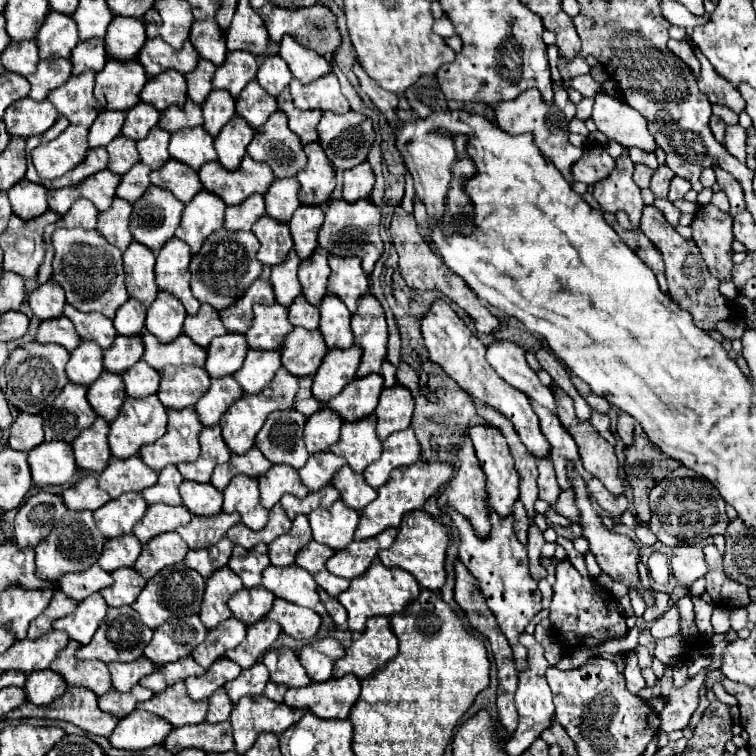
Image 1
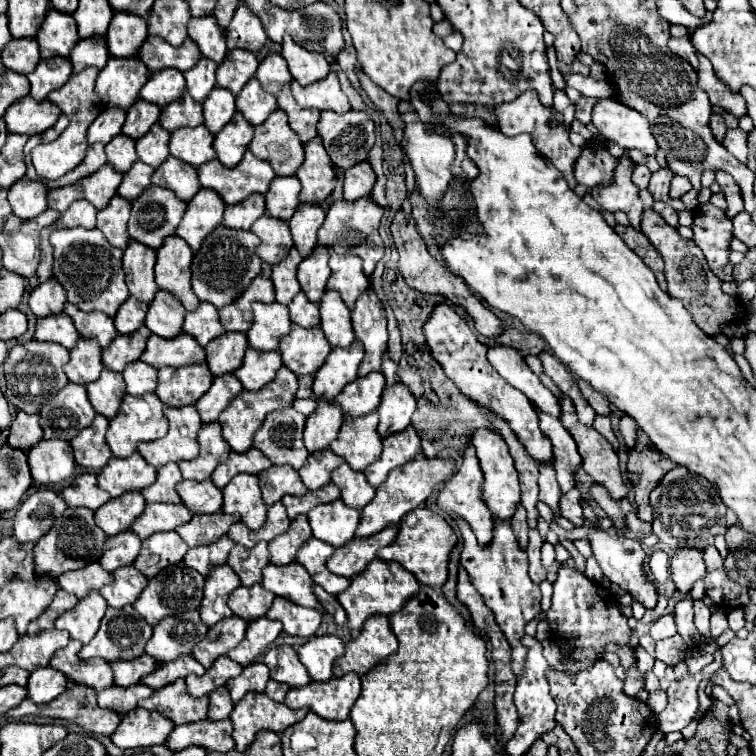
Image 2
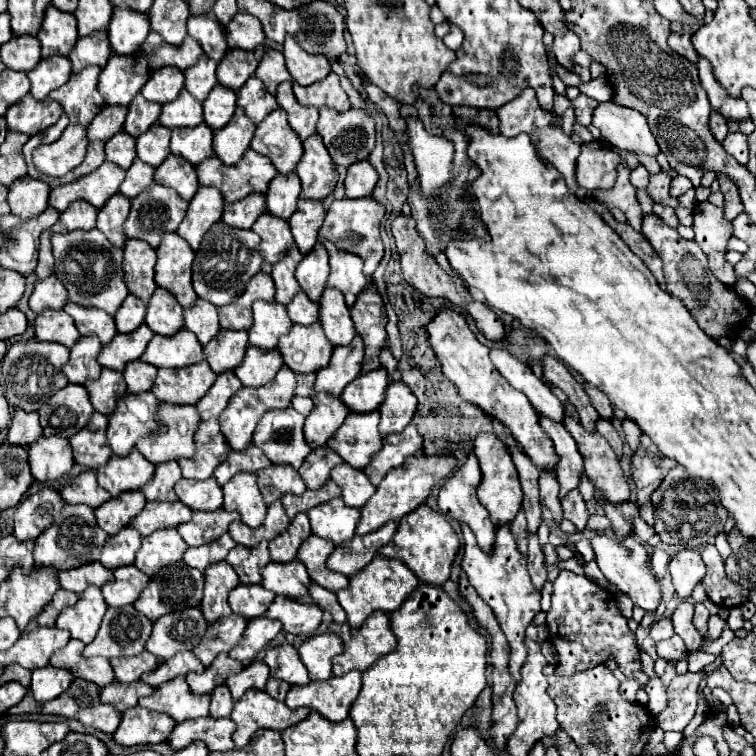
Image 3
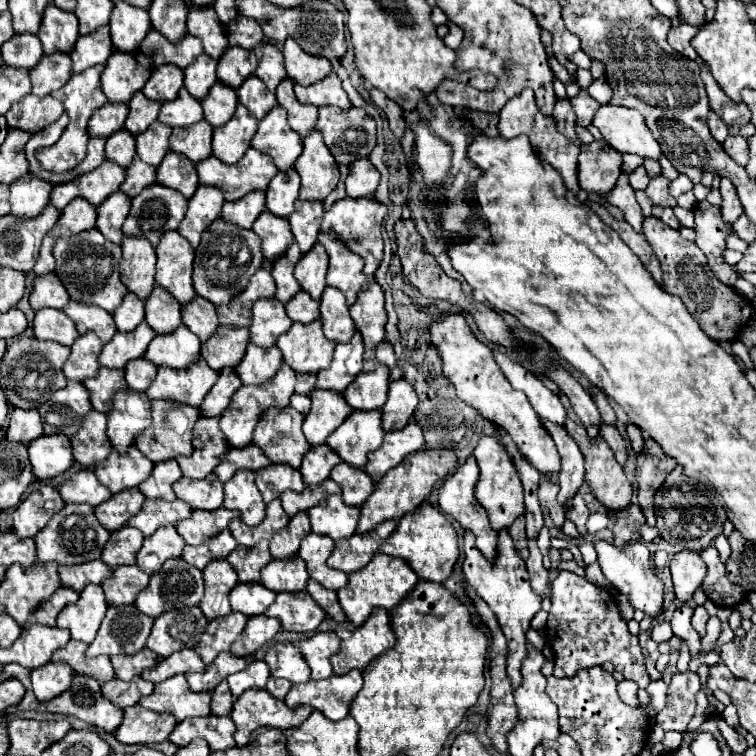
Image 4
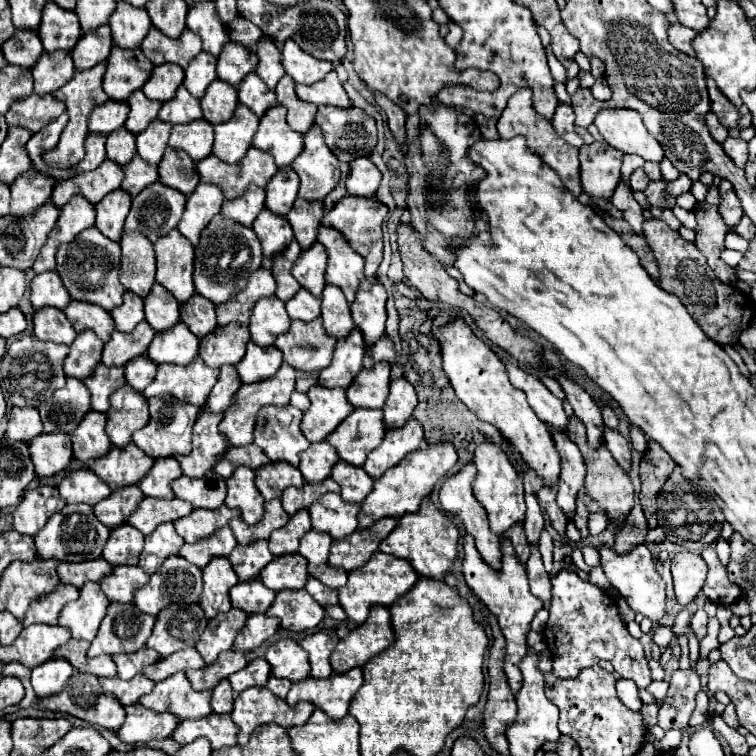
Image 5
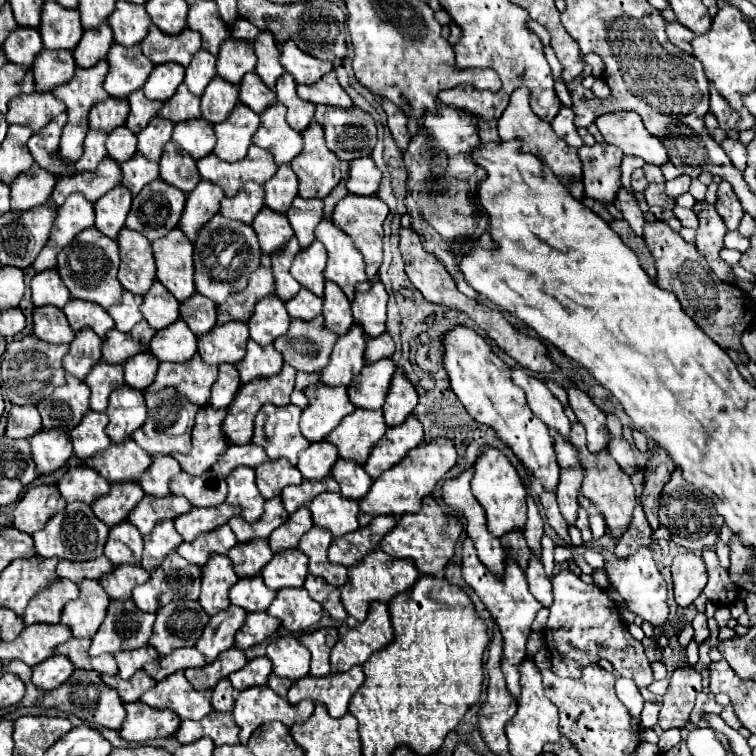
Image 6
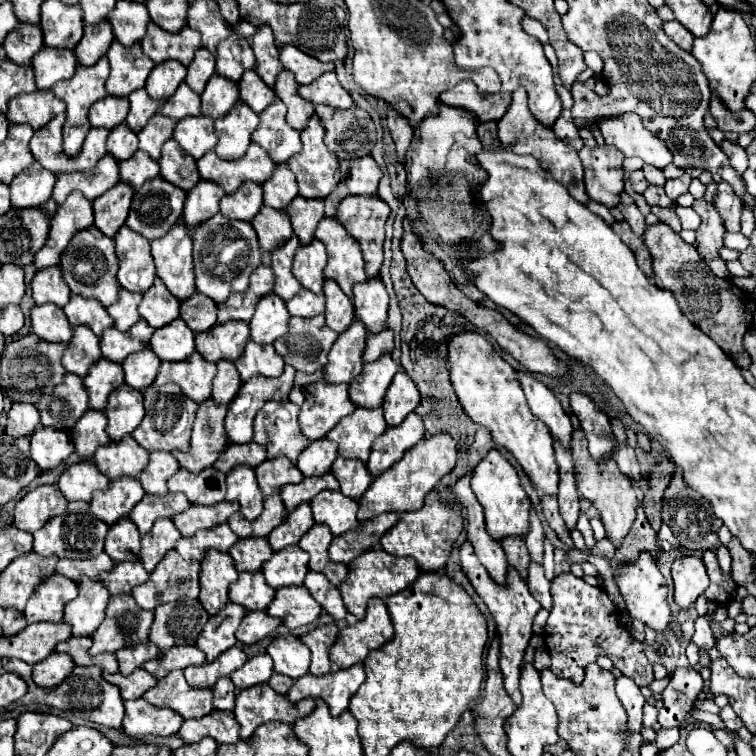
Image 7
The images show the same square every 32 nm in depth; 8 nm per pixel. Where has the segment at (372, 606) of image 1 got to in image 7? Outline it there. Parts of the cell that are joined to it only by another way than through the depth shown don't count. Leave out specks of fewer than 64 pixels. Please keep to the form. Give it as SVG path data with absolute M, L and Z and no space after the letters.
M370 548L370 550L362 552L360 556L356 556L350 562L348 576L338 586L338 590L342 594L342 600L346 604L346 610L352 612L358 620L362 620L364 618L364 612L366 612L366 604L368 604L370 598L386 598L386 596L396 594L396 592L404 590L404 586L412 584L418 574L420 574L420 568L418 568L416 560L392 556L392 554L384 552L382 548Z

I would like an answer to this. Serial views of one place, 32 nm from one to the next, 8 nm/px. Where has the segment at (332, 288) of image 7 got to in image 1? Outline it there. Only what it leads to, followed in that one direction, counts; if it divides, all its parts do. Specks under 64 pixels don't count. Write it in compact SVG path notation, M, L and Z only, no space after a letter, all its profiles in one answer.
M326 294L320 302L320 330L328 348L348 348L354 342L350 310L336 294Z

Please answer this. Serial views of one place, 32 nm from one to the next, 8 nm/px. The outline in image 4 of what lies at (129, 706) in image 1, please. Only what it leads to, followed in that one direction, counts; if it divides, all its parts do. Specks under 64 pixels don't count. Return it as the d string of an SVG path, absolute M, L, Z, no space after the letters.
M136 676L132 678L130 682L124 682L124 680L118 680L118 678L112 678L108 682L102 682L102 692L104 696L108 696L114 704L118 704L120 708L128 708L128 706L134 706L142 696L150 694L154 684L150 684L148 680L144 680L142 676Z

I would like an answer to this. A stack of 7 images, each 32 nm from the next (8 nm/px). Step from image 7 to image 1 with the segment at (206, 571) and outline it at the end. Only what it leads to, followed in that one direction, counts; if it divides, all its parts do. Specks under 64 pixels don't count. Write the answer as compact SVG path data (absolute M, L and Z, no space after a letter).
M228 566L212 572L212 576L206 580L204 600L200 608L200 620L206 624L208 630L216 628L216 624L232 616L228 608L228 600L240 588L244 588L242 580Z

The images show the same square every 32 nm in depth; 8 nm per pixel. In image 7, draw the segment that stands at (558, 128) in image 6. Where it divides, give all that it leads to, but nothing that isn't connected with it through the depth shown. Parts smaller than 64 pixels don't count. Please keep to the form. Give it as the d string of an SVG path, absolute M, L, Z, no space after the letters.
M562 110L560 118L558 118L556 124L552 126L552 130L554 130L554 134L556 134L562 142L574 146L576 150L582 148L582 140L580 140L580 136L578 136L578 128L576 128L576 124L574 124L574 118L572 118L572 112L570 112L570 110Z

